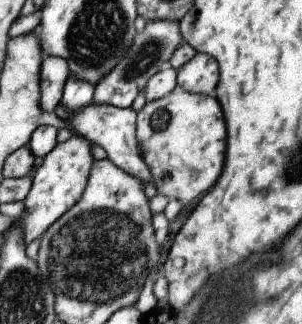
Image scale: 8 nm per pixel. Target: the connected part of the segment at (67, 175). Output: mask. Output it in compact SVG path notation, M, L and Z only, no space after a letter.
M73 136L67 142L58 143L52 152L43 158L37 168L32 186L25 200L25 210L19 217L23 224L26 247L43 234L77 202L83 195L94 159L91 157L91 142L81 136Z

